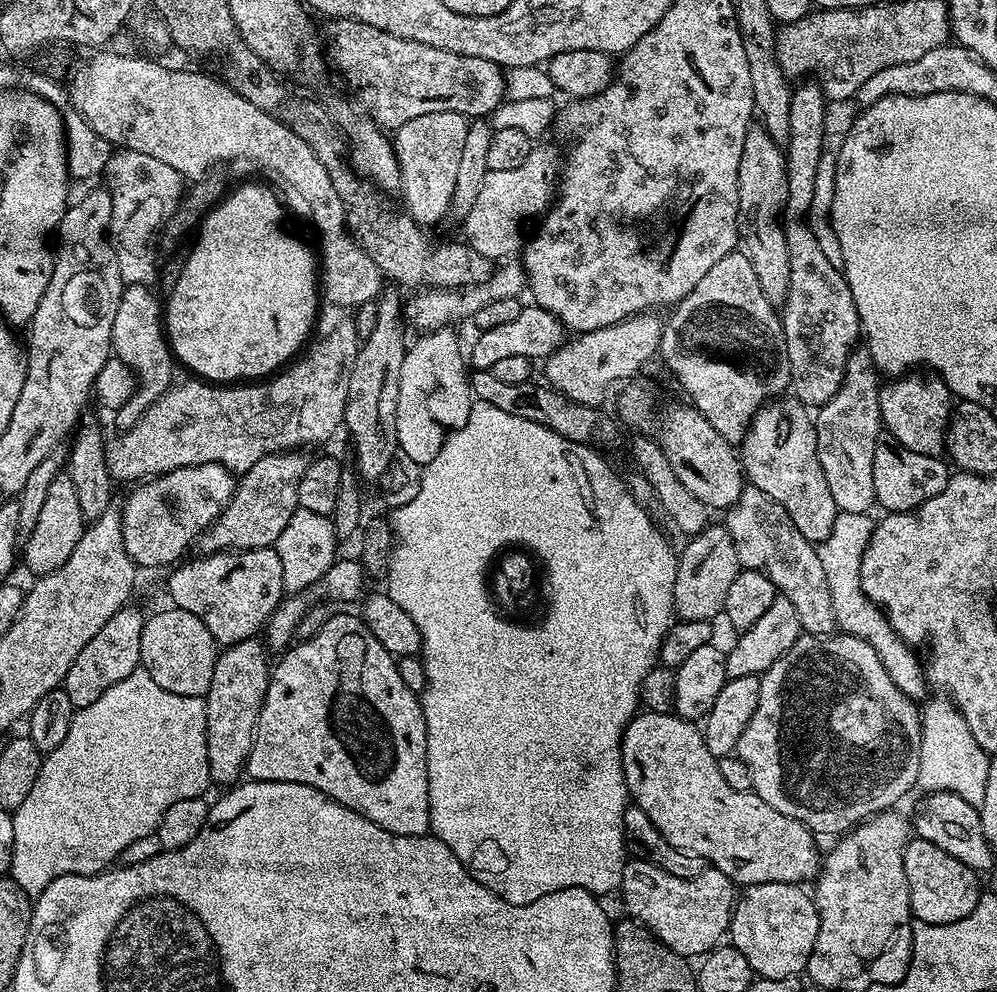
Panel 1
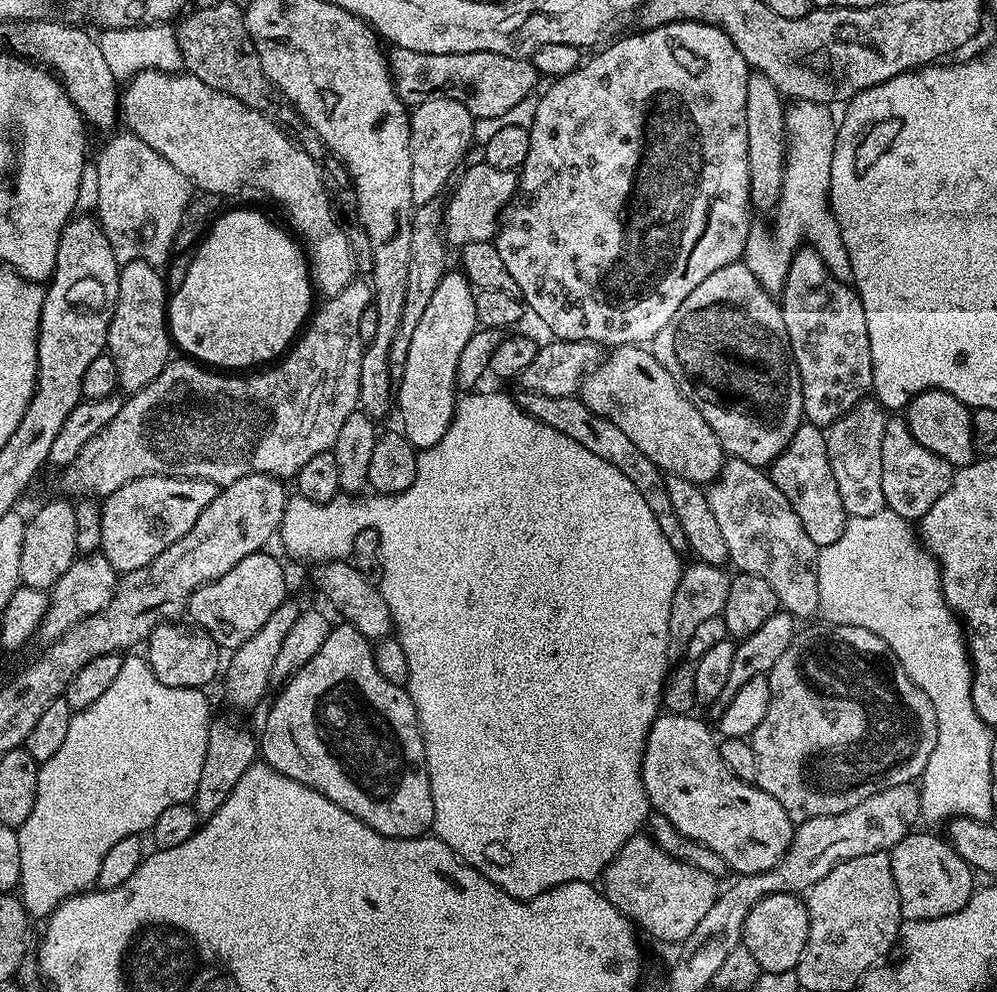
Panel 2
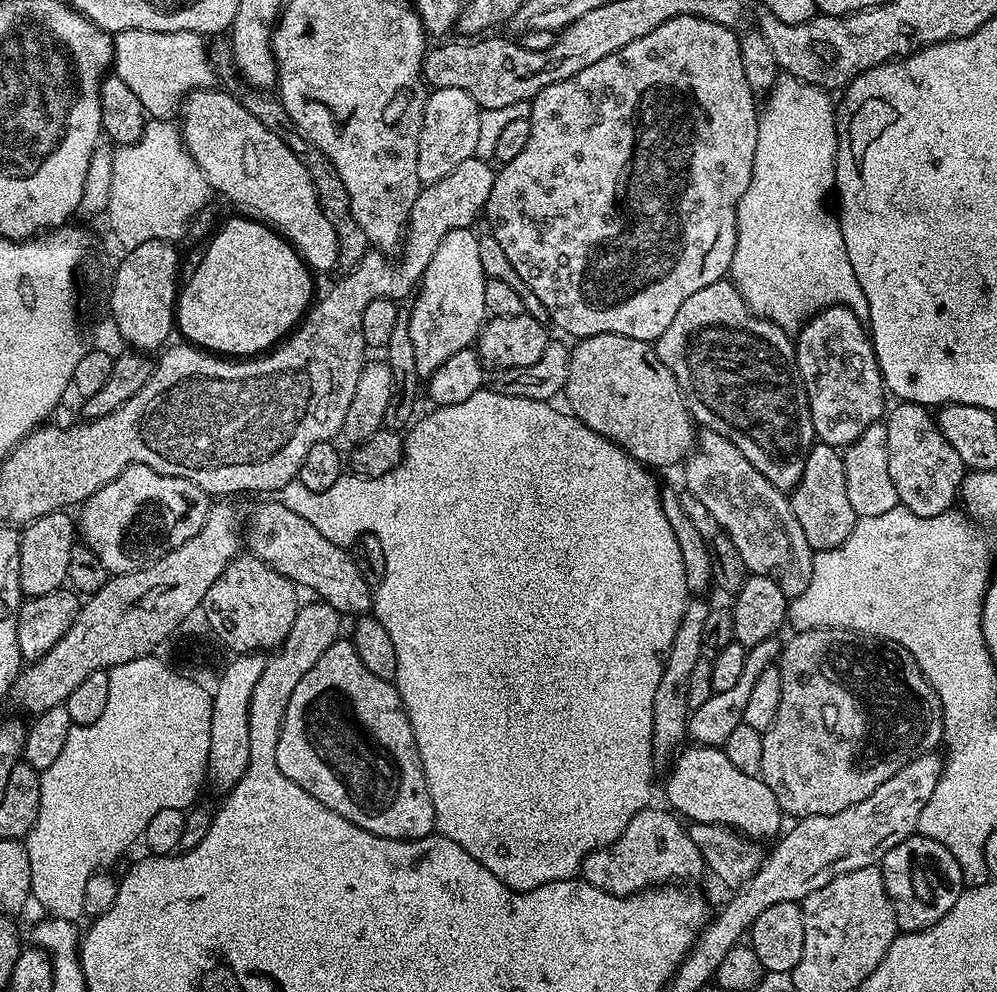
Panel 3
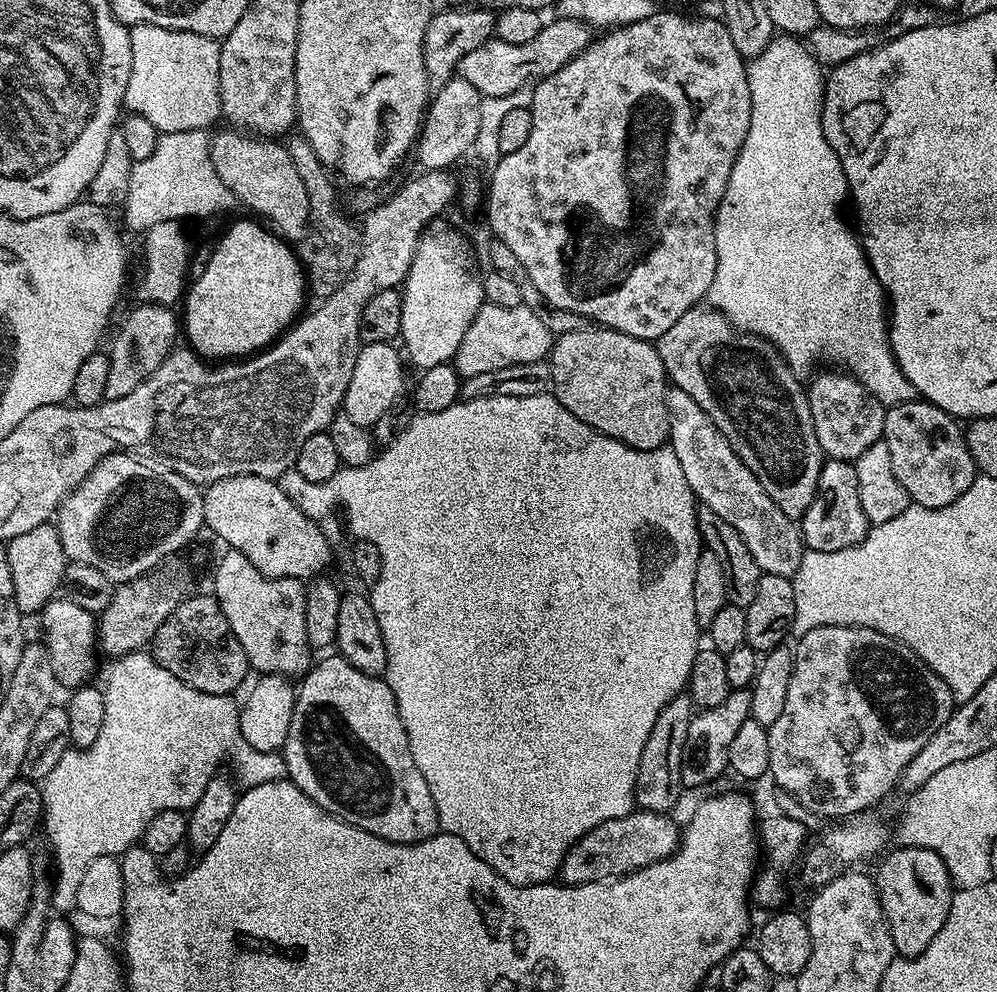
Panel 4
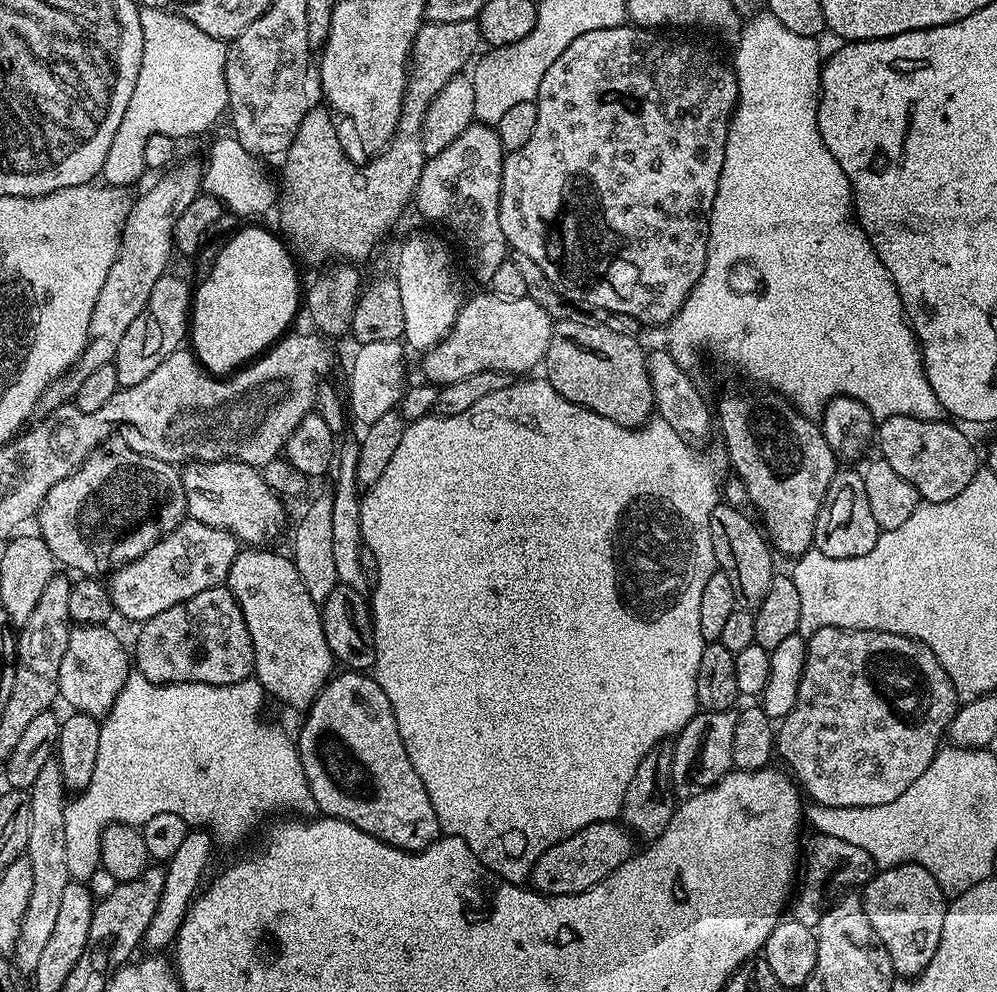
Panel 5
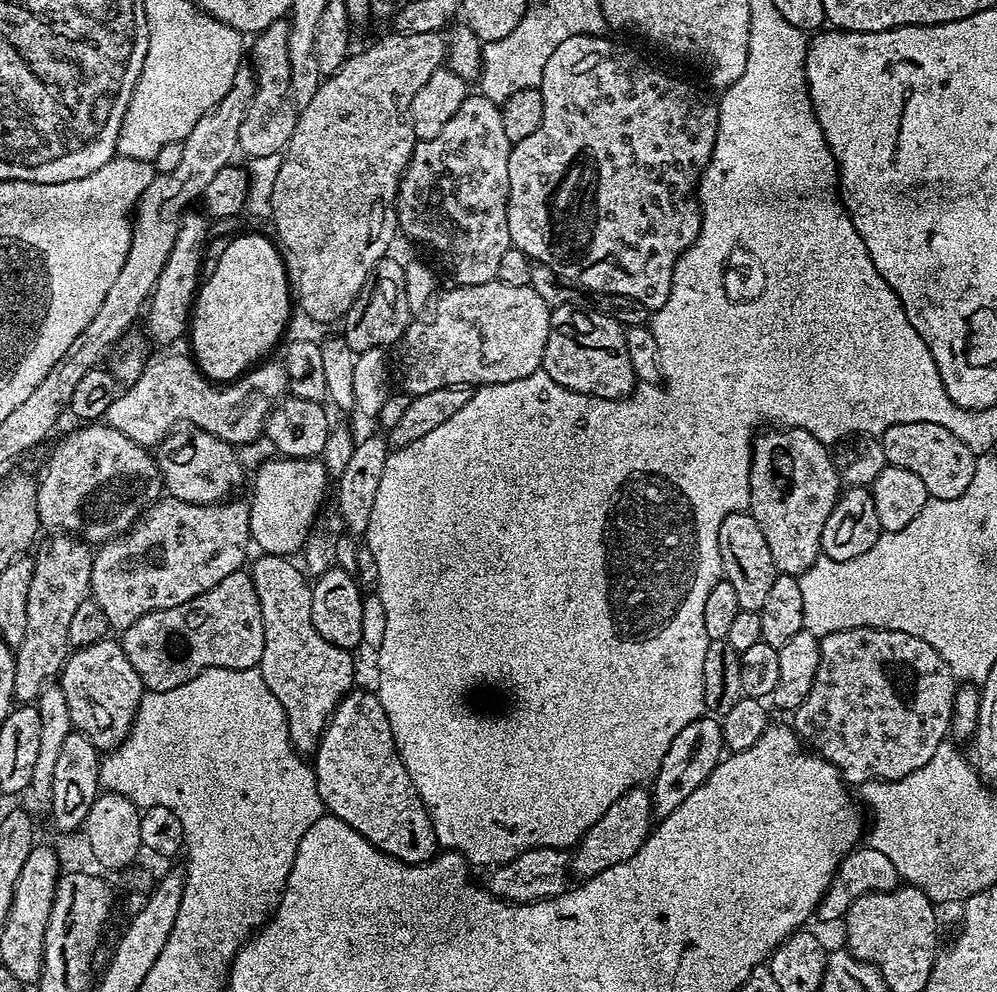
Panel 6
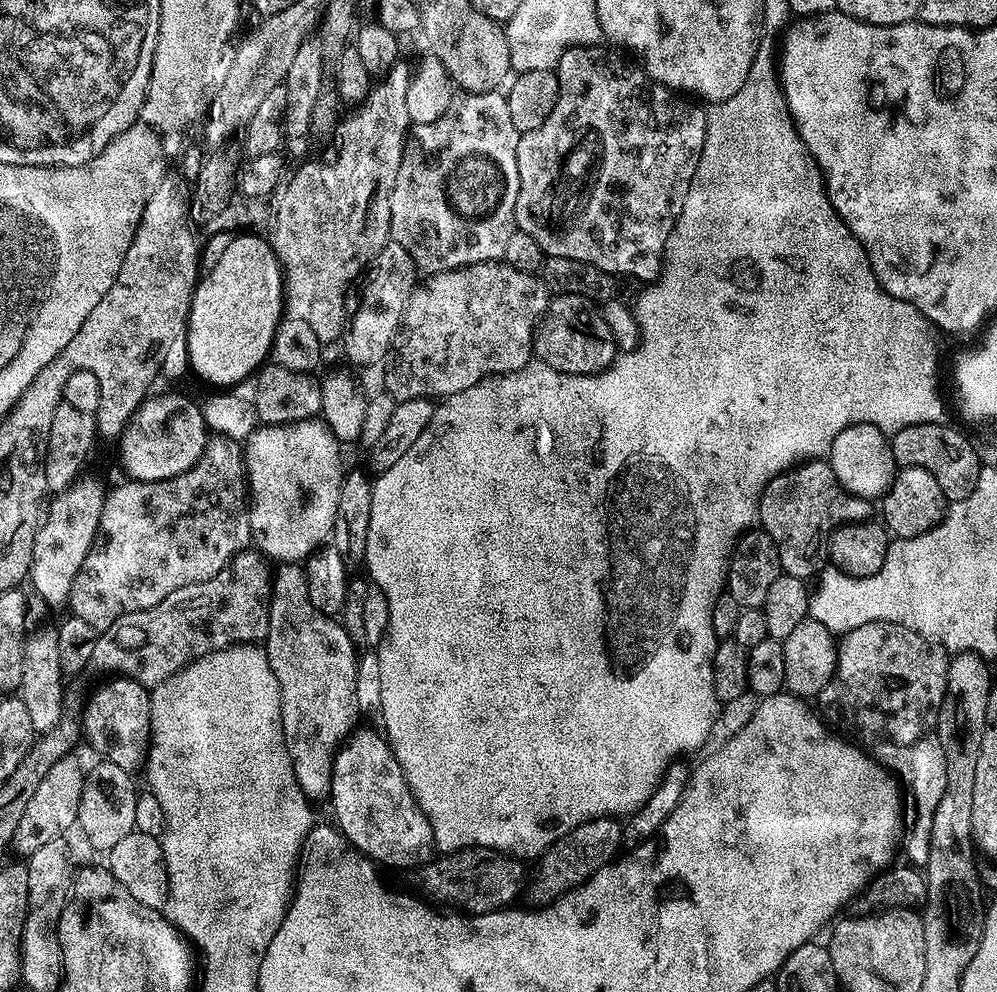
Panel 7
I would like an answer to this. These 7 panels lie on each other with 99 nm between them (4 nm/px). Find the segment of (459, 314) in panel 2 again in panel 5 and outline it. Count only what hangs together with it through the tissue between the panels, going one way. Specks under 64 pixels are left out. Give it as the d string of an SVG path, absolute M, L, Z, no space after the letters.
M412 232L396 256L394 275L402 294L403 339L409 349L417 348L417 353L423 354L448 337L460 313L462 295L452 277L452 256L438 237L428 232Z

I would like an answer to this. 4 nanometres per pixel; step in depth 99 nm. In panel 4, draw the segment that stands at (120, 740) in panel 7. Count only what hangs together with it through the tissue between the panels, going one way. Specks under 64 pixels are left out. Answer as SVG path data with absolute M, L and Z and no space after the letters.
M54 598L39 613L38 620L44 627L43 643L48 649L50 666L54 670L57 681L68 690L75 690L87 685L88 680L96 672L96 656L98 652L98 620L90 610L82 610L82 606L74 606L67 598Z

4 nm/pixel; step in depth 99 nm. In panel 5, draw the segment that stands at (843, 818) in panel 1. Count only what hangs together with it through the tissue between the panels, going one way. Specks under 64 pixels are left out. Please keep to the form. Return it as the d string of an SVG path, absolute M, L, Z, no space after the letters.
M826 626L813 636L807 637L808 649L806 662L802 670L802 682L798 686L798 702L794 702L794 710L779 721L776 728L775 755L784 759L783 767L794 777L795 783L806 793L807 799L822 806L882 806L886 802L894 802L898 794L906 791L906 786L914 782L914 778L926 775L930 762L941 751L940 740L945 739L948 723L956 716L958 697L946 670L942 670L942 662L934 658L934 654L922 642L911 640L889 632L871 632L865 628L835 628Z

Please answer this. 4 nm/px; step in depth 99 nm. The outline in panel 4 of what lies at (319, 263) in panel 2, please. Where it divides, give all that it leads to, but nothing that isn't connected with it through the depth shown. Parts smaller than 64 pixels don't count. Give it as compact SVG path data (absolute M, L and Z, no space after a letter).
M243 130L228 131L232 132L220 132L210 140L212 161L214 170L218 170L218 178L230 186L241 205L245 204L250 211L265 216L260 218L267 221L281 237L292 242L305 239L310 228L306 186L294 168L287 147L275 139L261 138Z

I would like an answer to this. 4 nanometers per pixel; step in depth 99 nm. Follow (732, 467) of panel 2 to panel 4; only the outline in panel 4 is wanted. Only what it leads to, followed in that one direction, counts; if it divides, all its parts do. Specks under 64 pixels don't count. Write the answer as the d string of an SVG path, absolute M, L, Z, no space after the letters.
M672 386L666 394L668 407L668 439L670 447L682 462L682 474L686 474L686 482L703 507L714 510L718 518L726 518L738 534L742 534L742 542L746 542L746 550L754 554L754 562L758 562L761 573L769 572L779 576L793 577L802 562L806 551L803 536L797 521L791 520L762 490L762 482L754 478L750 466L734 454L730 442L710 422L710 414L686 394L686 390Z

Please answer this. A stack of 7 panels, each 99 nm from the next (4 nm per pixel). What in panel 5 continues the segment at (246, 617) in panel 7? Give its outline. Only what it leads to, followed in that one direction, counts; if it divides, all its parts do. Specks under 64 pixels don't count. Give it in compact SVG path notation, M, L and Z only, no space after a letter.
M226 586L202 590L202 594L194 594L194 598L186 598L186 602L178 602L178 606L170 606L170 610L162 610L162 614L154 614L154 618L143 621L139 628L140 633L136 636L136 652L134 648L134 668L146 678L150 678L150 682L155 684L233 684L247 680L253 675L254 642L250 642L250 630L246 630L246 618L234 594Z

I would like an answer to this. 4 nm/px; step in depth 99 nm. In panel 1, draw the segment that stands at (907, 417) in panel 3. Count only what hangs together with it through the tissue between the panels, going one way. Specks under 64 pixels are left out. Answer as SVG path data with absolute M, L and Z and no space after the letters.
M881 438L874 446L874 494L876 504L888 512L905 512L922 506L934 494L942 494L950 475L950 468L940 456L914 454L898 441Z

